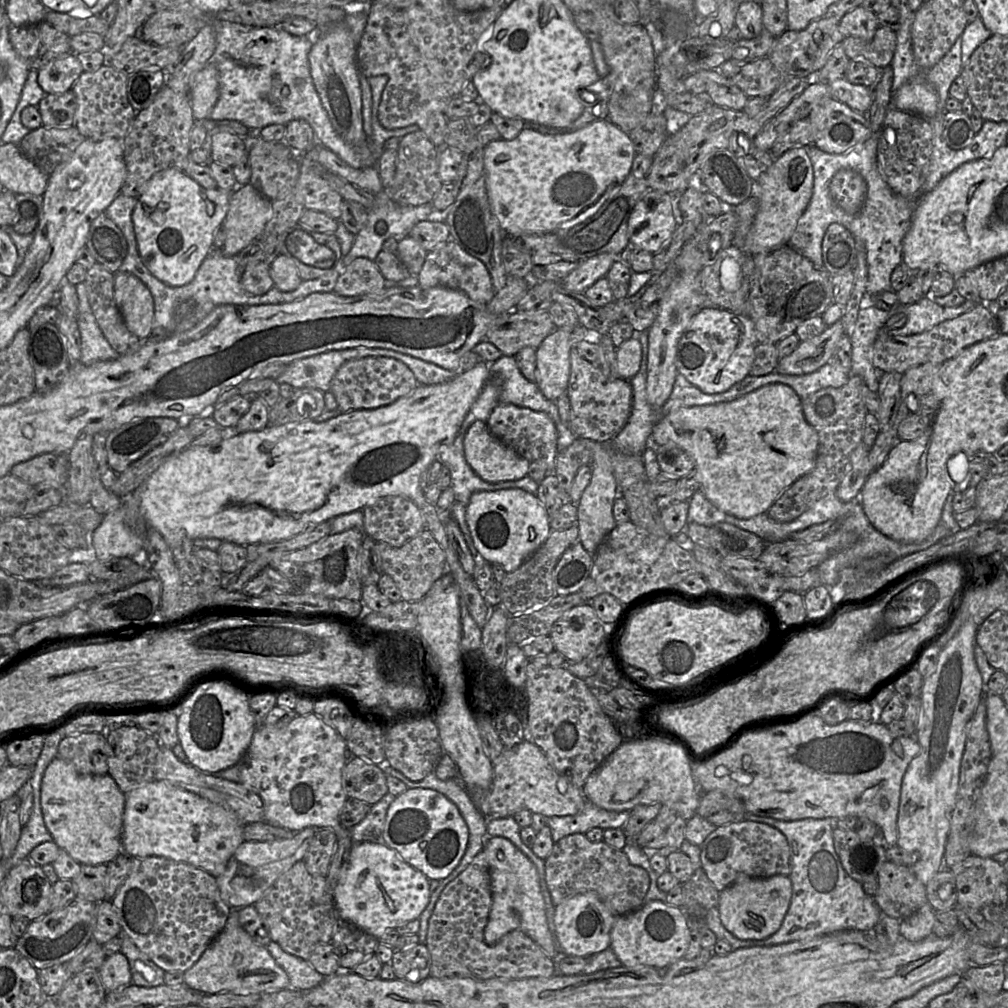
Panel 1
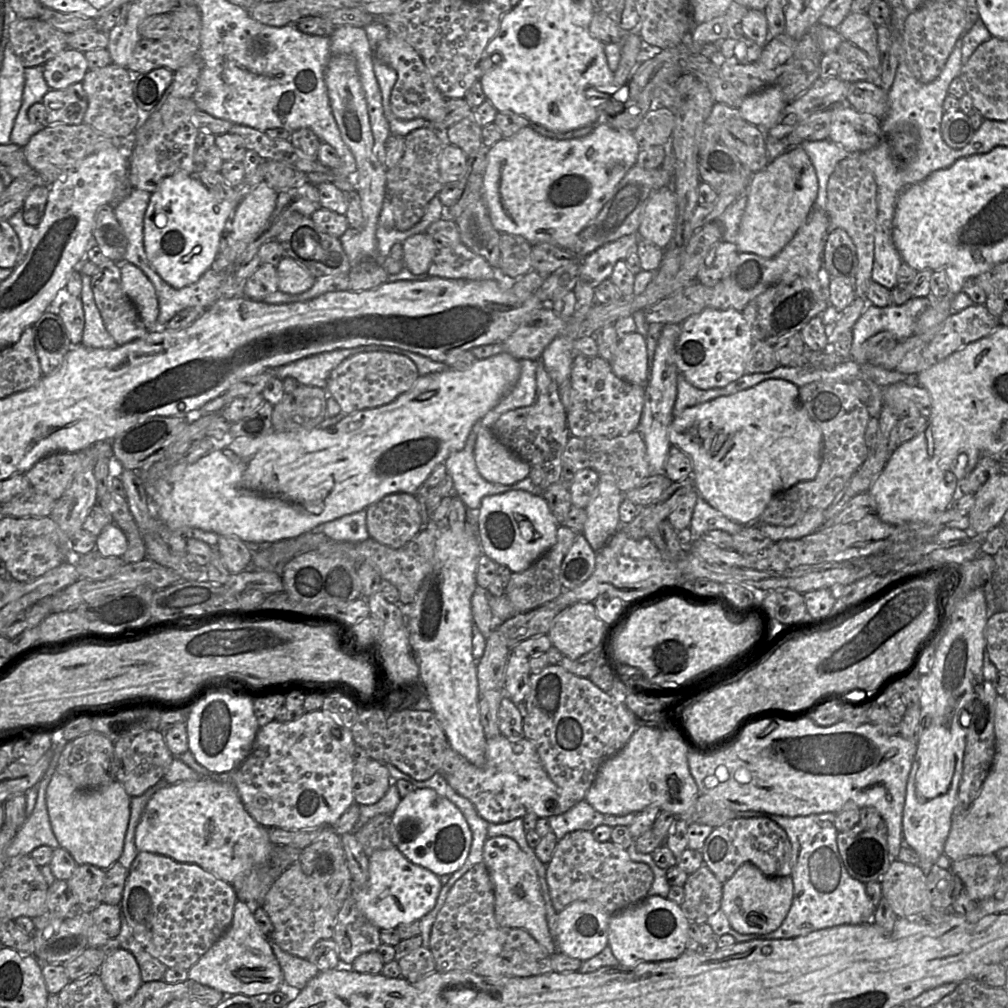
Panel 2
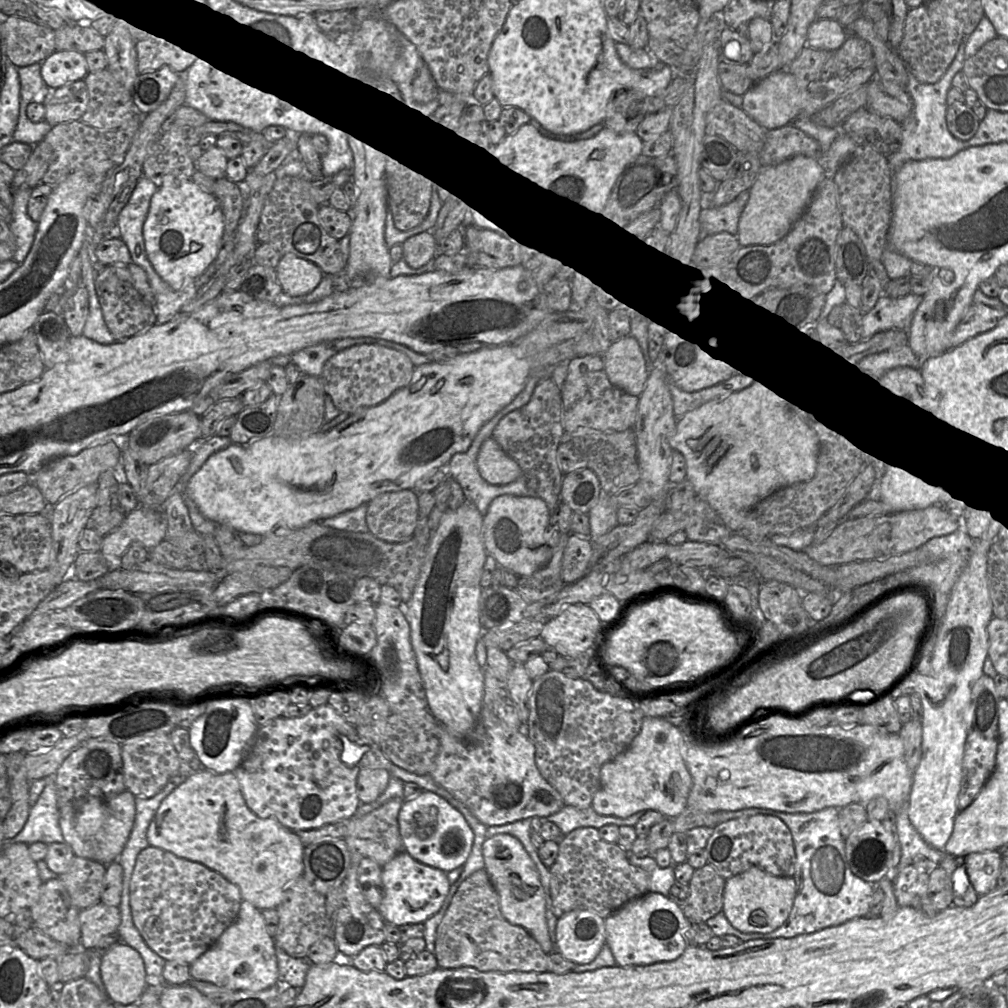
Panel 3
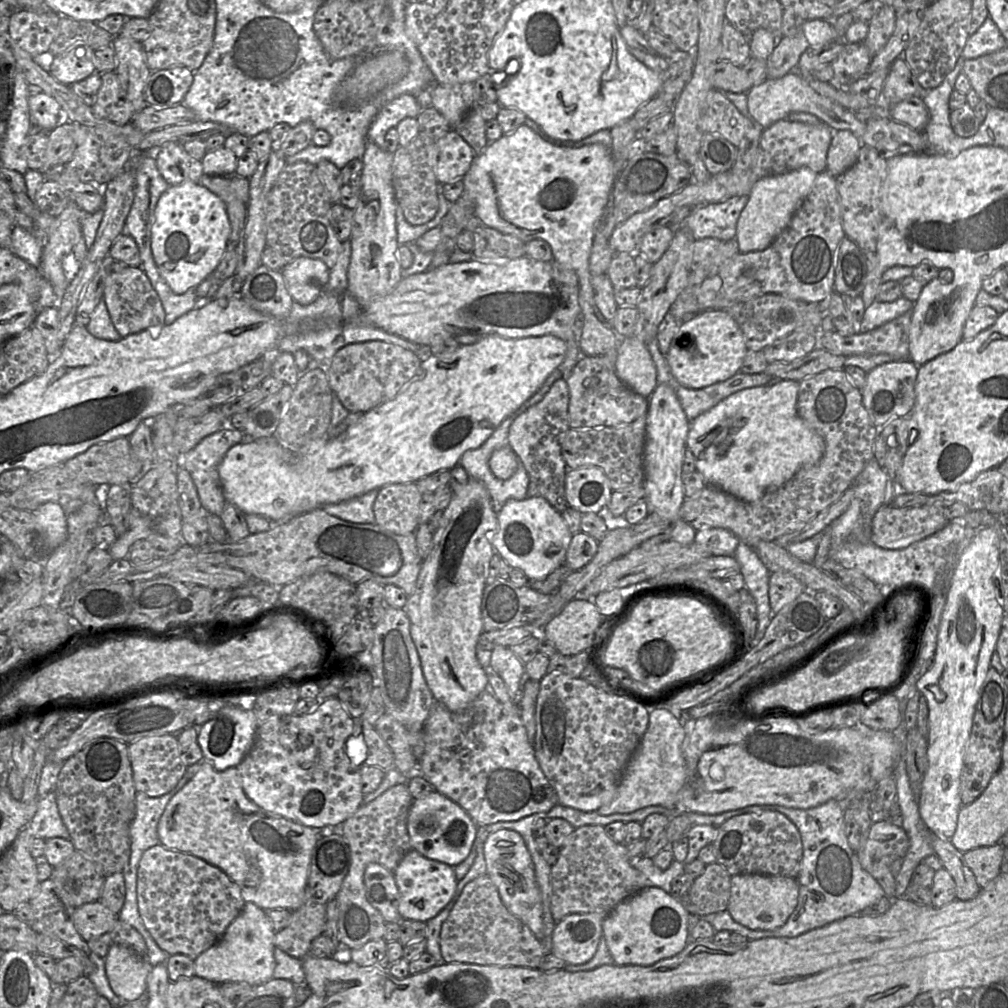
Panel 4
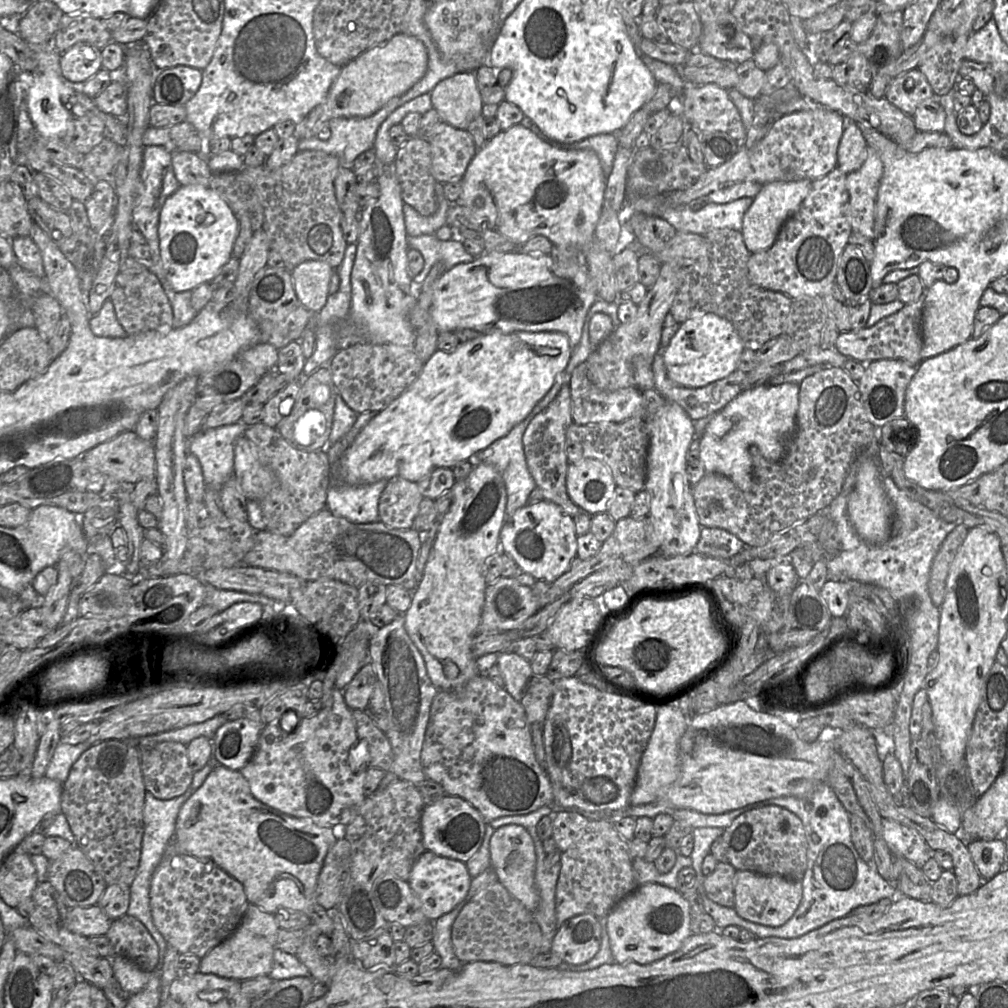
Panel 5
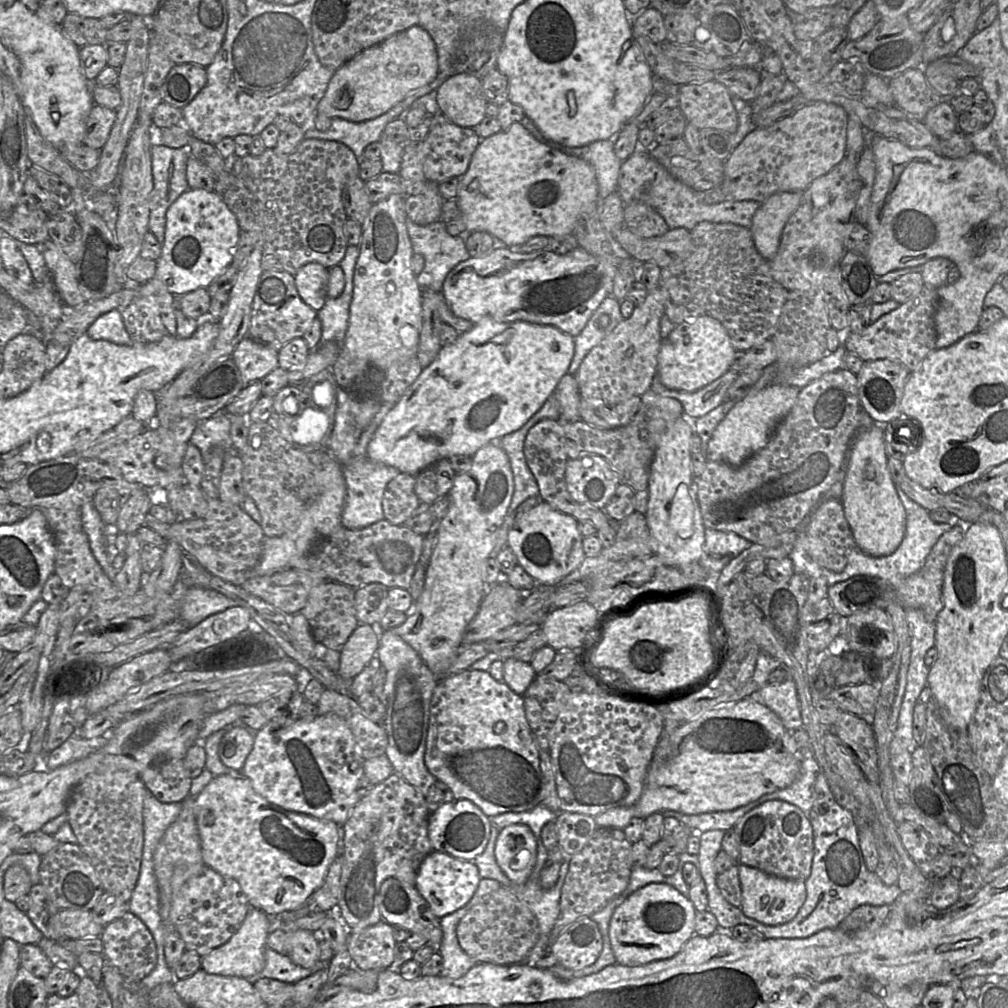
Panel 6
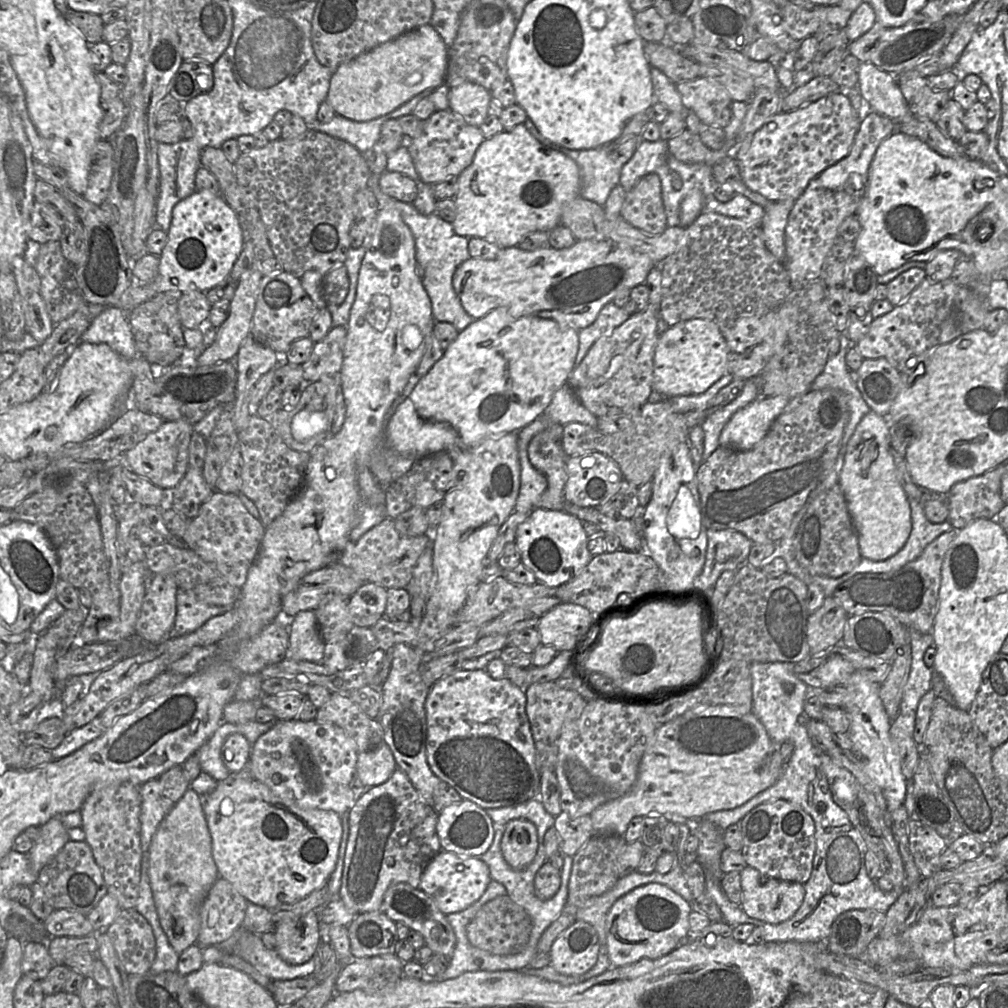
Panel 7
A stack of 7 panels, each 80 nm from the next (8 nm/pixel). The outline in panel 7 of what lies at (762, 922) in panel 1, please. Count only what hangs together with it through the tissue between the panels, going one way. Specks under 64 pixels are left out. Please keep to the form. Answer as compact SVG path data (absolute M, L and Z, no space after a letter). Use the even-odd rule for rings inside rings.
M748 865L740 875L740 907L751 918L771 924L784 922L797 912L804 900L804 885L799 882L764 877Z

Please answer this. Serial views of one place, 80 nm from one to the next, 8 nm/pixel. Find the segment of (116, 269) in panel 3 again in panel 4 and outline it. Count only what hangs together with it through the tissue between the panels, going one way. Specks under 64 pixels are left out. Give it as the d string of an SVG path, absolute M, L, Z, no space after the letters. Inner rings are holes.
M121 267L110 273L105 281L103 300L115 329L122 337L165 324L162 302L141 267Z

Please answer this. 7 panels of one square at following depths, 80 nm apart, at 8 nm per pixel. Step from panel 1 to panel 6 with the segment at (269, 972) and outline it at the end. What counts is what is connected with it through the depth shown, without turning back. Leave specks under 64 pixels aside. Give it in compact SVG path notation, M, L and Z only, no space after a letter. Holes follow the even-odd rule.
M251 907L237 932L223 945L211 950L202 957L201 968L209 974L237 976L255 979L265 965L265 948L267 936L271 932L273 921L260 909Z

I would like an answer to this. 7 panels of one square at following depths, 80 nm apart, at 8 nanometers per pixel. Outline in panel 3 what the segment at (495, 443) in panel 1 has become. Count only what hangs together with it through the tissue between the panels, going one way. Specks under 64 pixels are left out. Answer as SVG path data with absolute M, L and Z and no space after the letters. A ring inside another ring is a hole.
M494 437L482 443L477 466L481 477L492 485L510 484L523 474L519 464L504 451Z

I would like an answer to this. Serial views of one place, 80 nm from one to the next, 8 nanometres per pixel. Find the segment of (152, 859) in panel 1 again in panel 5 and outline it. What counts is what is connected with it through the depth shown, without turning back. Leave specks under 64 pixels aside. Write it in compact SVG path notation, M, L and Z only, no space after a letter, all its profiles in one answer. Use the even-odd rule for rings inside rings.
M172 842L167 845L152 875L150 909L153 923L167 944L180 954L204 957L236 930L248 904L240 882L210 859L177 854Z

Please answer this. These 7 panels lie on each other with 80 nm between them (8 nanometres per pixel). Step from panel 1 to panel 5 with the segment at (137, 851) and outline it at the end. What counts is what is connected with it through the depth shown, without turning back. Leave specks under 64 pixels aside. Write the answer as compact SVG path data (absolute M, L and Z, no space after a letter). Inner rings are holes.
M214 764L213 770L207 776L203 784L195 790L191 796L184 802L179 810L175 832L172 844L176 849L177 854L189 854L197 858L207 858L214 862L218 867L232 876L235 880L240 882L243 886L247 901L249 903L255 904L263 911L269 912L271 914L276 913L280 909L297 910L299 912L305 913L311 920L311 922L319 929L321 934L329 936L333 930L333 921L330 917L330 912L315 902L315 888L317 884L317 879L321 871L324 858L336 841L336 837L333 834L331 827L321 827L306 818L296 818L284 814L283 812L272 808L260 801L258 801L251 793L248 781L242 776L240 771L231 770L229 768L223 767L220 764Z

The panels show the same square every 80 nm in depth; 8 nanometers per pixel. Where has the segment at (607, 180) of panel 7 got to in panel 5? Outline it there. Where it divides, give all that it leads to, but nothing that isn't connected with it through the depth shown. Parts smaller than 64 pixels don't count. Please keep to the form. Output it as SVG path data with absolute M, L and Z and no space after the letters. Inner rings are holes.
M603 133L587 137L572 144L560 144L549 141L553 146L566 150L590 149L594 151L601 163L606 179L610 175L618 148L617 134Z

